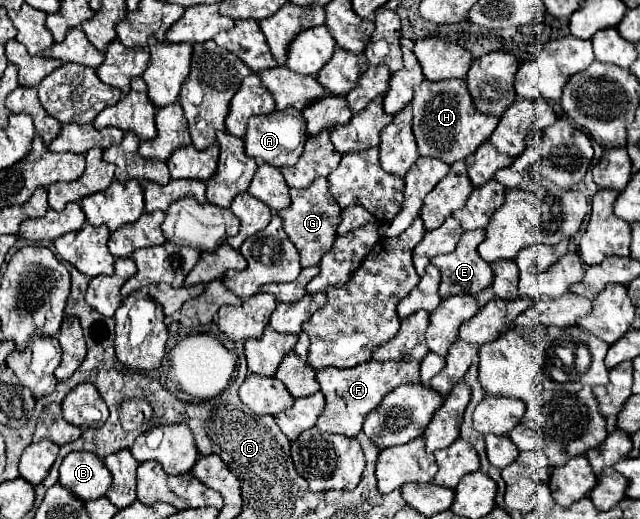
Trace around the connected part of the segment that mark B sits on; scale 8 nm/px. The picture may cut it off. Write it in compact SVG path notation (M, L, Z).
M70 452L60 466L60 484L88 502L106 496L112 474L94 452Z

